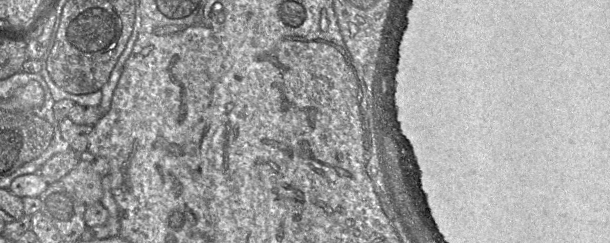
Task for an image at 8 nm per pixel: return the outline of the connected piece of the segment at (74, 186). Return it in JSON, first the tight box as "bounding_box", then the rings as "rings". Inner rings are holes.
{"bounding_box":[61,160,103,206],"rings":[[[86,160],[80,161],[61,181],[86,206],[99,202],[103,196],[102,177]]]}

